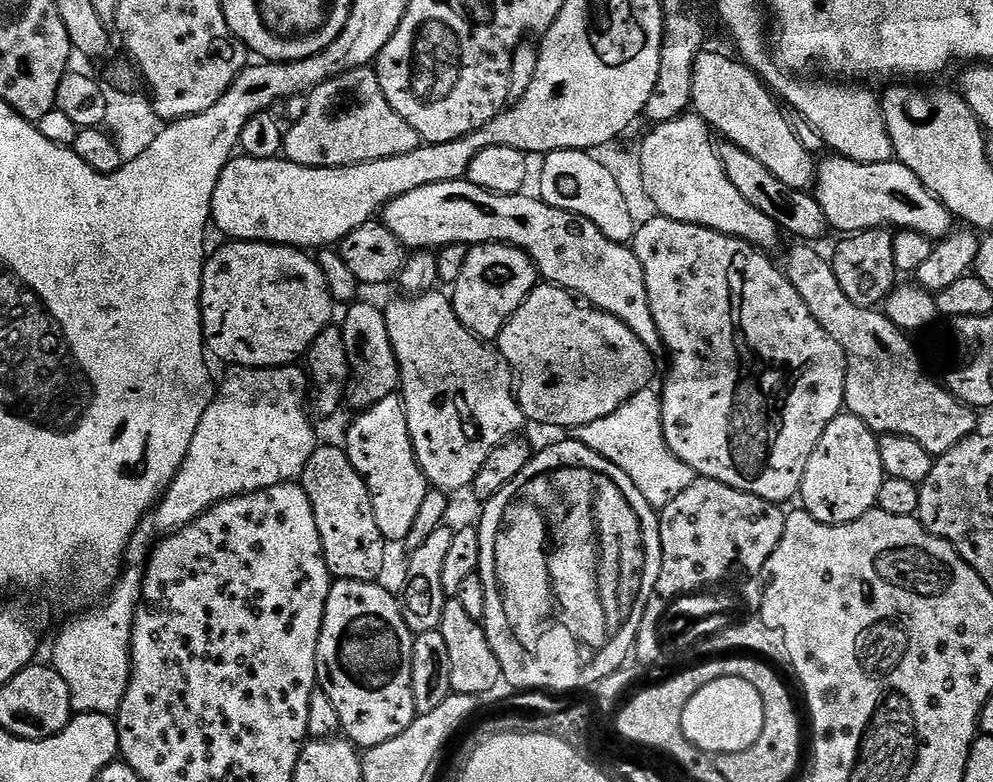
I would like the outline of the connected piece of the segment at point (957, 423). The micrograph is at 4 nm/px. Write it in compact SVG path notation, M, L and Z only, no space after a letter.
M796 242L796 245L788 252L788 257L782 263L782 271L788 277L788 281L794 286L794 290L806 302L810 314L842 346L846 354L846 390L844 391L844 408L851 415L858 417L866 426L877 434L889 436L909 436L922 446L932 457L937 457L948 452L958 442L962 442L968 436L973 435L972 416L973 409L967 404L960 403L943 383L931 380L924 376L924 364L920 361L918 353L912 349L913 337L900 328L883 311L876 308L859 308L838 286L838 278L834 274L831 263L824 260L815 252L813 245L808 242Z

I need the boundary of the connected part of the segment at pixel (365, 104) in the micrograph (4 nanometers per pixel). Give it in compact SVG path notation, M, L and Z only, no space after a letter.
M375 67L355 68L327 80L307 93L308 105L302 120L284 132L283 155L295 164L315 168L341 168L419 148L420 135L386 102Z

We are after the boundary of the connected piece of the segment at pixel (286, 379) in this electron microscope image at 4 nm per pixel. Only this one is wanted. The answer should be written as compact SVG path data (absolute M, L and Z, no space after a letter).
M287 364L285 368L241 368L233 373L208 403L190 450L172 485L155 505L154 515L145 516L132 535L126 553L129 561L143 561L151 553L158 540L156 532L185 528L223 500L299 481L306 462L316 452L318 441L308 405L310 377L303 367Z

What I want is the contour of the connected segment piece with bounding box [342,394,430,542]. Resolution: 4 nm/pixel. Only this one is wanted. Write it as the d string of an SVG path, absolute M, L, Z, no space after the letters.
M396 394L387 396L374 406L363 409L357 416L360 417L349 426L342 447L368 488L374 518L385 541L407 541L410 526L414 526L414 518L422 507L422 498L426 498L430 485L416 462L403 399Z

